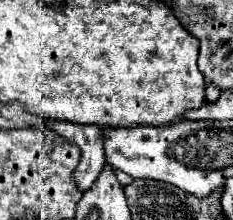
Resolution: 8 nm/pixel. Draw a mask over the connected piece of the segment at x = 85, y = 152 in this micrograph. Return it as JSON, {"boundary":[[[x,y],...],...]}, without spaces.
{"boundary":[[[46,119],[46,123],[50,123],[50,127],[68,143],[74,143],[80,147],[82,161],[80,161],[80,167],[76,167],[74,177],[82,191],[90,189],[90,185],[96,181],[96,177],[100,175],[106,163],[102,129],[98,125],[76,125],[76,123],[52,121],[52,119]]]}

